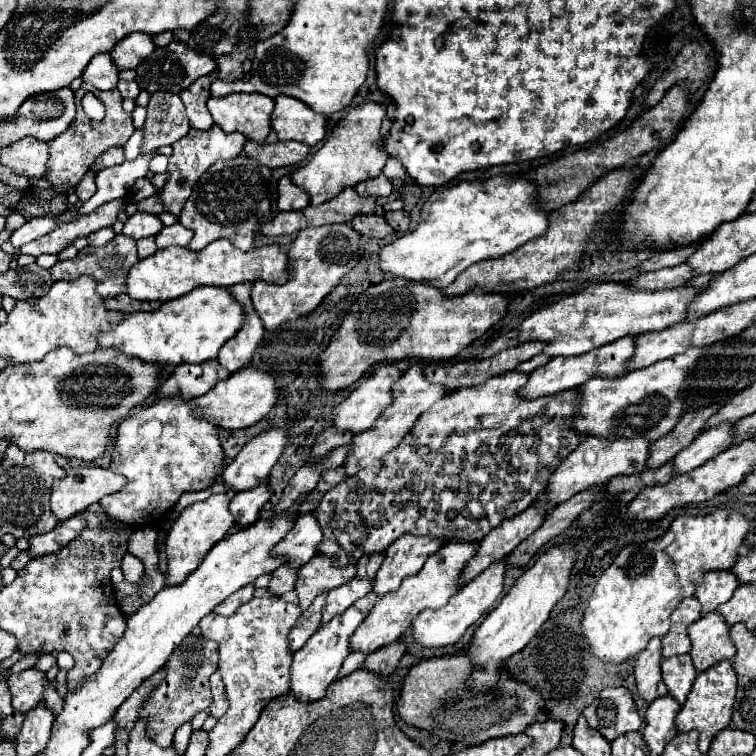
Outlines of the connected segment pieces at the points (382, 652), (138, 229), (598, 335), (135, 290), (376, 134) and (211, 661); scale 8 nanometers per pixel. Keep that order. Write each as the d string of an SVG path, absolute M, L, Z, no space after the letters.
M400 642L388 644L388 646L368 654L362 668L368 672L374 672L374 674L380 674L380 676L390 676L396 670L404 652L406 652L404 644L400 644Z
M136 212L134 216L130 216L122 228L122 234L140 240L140 238L148 238L148 236L156 236L162 230L162 222L152 216L152 214L144 214L144 212Z
M592 284L586 290L566 296L560 302L554 302L550 306L544 306L530 314L516 330L512 330L508 336L514 346L520 346L524 342L546 342L544 356L576 356L590 352L598 346L606 346L622 336L638 336L646 332L658 332L664 330L676 322L682 322L686 318L686 306L692 302L692 298L700 290L682 286L674 290L658 290L658 292L646 292L646 290L634 290L628 284Z
M214 240L210 246L200 252L190 252L186 248L166 248L148 256L146 260L136 262L126 278L126 294L134 300L174 300L196 286L234 286L240 282L274 282L282 284L288 280L286 268L288 256L280 250L278 244L252 248L248 252L238 250L228 240Z
M362 102L354 106L332 130L330 138L324 142L324 146L312 156L312 160L298 168L292 174L292 182L308 192L310 204L318 206L336 194L340 194L348 186L356 186L362 180L374 178L382 172L388 154L382 150L382 136L380 126L386 116L386 110L382 104L376 102Z
M186 636L184 642L170 654L166 662L168 670L150 698L144 702L140 718L146 720L148 736L162 748L170 748L174 740L176 728L184 722L190 722L198 712L206 710L212 702L210 694L210 676L214 668L218 668L218 644L214 640L206 640L202 636Z

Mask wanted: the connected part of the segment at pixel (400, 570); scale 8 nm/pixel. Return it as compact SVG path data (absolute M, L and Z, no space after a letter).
M404 534L402 538L398 538L384 552L384 562L374 578L374 592L378 596L384 596L396 590L404 578L418 574L428 556L436 554L440 546L442 540L432 536Z

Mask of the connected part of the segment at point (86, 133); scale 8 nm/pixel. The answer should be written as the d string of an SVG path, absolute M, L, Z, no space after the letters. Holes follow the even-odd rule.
M82 84L80 90L76 92L76 118L74 122L68 126L66 132L62 132L58 138L50 140L48 142L48 148L50 148L50 158L48 158L48 172L46 172L46 180L52 184L52 190L56 192L64 192L66 188L72 188L80 182L80 178L88 172L88 168L92 166L92 162L102 154L106 152L108 148L112 146L124 146L128 142L128 138L134 134L134 124L132 124L132 116L128 112L124 112L120 108L120 102L112 102L112 92L100 92L96 90L92 84ZM86 92L92 92L104 106L106 106L106 116L104 120L96 122L96 120L90 120L86 116L86 112L82 110L80 106L80 100Z

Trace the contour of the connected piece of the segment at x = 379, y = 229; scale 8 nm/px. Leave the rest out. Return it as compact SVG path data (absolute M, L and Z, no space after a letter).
M354 216L352 218L352 228L358 232L358 234L364 234L364 236L370 236L370 238L384 238L388 234L392 234L392 226L388 226L388 222L382 218L382 216Z

